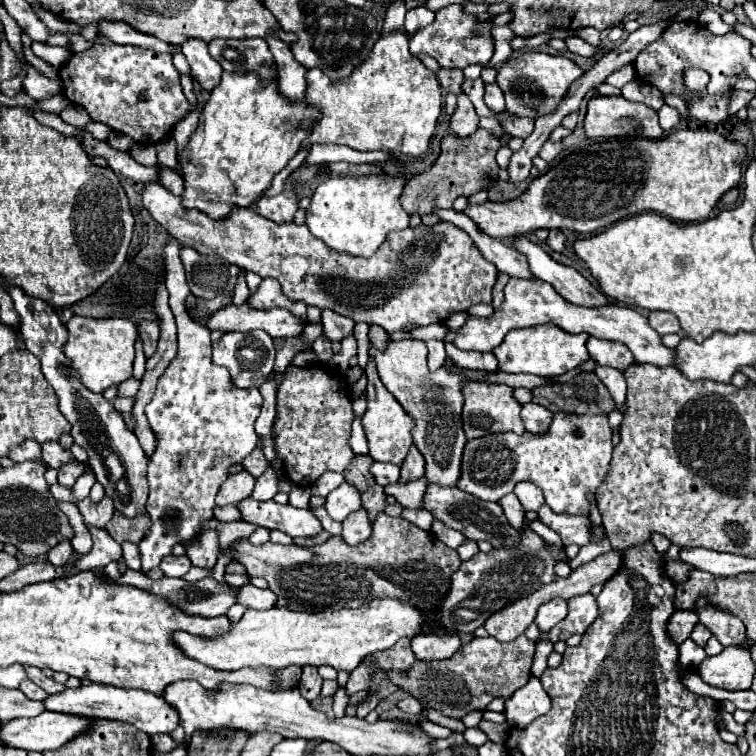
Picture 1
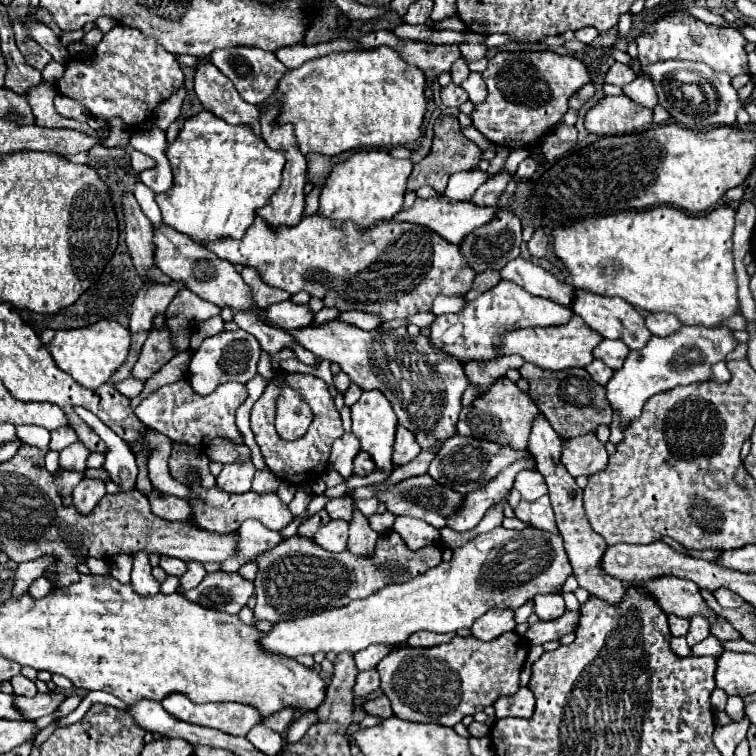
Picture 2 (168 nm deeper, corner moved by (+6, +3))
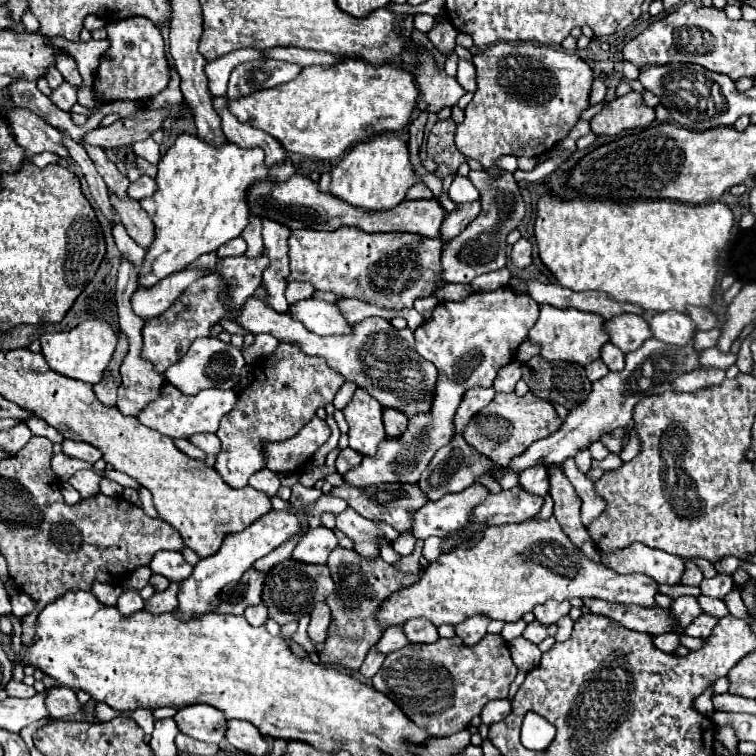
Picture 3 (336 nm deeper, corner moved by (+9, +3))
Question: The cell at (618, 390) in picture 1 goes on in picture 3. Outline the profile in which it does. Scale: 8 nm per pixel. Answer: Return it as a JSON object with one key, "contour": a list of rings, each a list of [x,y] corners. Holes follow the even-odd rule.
{"contour":[[[597,359],[597,361],[589,363],[589,365],[585,367],[585,371],[587,371],[587,377],[589,377],[591,381],[597,381],[597,379],[601,379],[601,377],[605,377],[605,375],[609,373],[607,365],[605,365],[601,359]]]}

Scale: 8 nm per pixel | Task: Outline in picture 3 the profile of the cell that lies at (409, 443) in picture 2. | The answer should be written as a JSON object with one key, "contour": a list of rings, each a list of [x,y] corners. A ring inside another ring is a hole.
{"contour":[[[383,409],[383,423],[385,423],[387,439],[399,439],[407,429],[407,417],[397,413],[395,409]]]}

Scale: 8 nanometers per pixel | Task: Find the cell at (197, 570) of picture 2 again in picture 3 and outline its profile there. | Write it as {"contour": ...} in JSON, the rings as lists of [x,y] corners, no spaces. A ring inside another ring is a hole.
{"contour":[[[181,581],[169,583],[169,587],[165,591],[157,591],[149,601],[145,601],[145,607],[151,613],[165,613],[165,611],[173,611],[177,607],[177,593],[181,589]]]}

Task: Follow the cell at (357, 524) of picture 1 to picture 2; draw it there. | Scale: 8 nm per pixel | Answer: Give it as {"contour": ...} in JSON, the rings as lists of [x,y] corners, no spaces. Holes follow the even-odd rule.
{"contour":[[[332,519],[328,525],[324,525],[316,531],[312,541],[316,541],[316,545],[320,545],[322,549],[328,549],[330,553],[340,553],[346,549],[348,523],[342,519],[336,519],[336,521]]]}

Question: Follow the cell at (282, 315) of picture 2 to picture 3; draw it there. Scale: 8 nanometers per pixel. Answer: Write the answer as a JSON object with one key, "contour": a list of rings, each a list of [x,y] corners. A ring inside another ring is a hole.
{"contour":[[[303,299],[289,307],[289,317],[301,321],[309,331],[317,335],[345,335],[351,333],[349,323],[341,317],[333,303],[319,299]]]}

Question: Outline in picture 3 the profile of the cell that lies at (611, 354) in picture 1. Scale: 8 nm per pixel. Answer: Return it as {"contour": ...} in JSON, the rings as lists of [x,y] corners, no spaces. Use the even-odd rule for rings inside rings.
{"contour":[[[607,343],[601,349],[601,359],[611,371],[621,371],[625,367],[625,355],[613,343]]]}

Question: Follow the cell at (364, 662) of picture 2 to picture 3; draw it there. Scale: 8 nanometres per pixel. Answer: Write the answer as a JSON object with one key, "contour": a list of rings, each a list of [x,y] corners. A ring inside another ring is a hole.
{"contour":[[[389,629],[389,631],[385,631],[385,633],[381,635],[381,639],[379,639],[373,647],[375,647],[379,653],[389,655],[389,653],[405,647],[407,643],[409,643],[409,641],[407,641],[407,637],[405,637],[405,633],[403,633],[401,629]]]}

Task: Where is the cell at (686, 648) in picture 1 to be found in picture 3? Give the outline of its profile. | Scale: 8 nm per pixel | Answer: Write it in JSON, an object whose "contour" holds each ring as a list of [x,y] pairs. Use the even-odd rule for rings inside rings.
{"contour":[[[661,633],[661,635],[655,637],[653,643],[655,643],[657,649],[661,649],[665,653],[675,653],[675,649],[681,645],[679,643],[679,637],[681,635],[677,635],[677,633]]]}

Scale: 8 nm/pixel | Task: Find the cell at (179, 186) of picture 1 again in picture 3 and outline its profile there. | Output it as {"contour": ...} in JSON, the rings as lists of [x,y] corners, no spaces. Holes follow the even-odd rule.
{"contour":[[[141,175],[135,183],[131,183],[129,185],[129,189],[127,189],[127,193],[131,195],[131,199],[141,199],[141,197],[149,197],[149,195],[153,195],[157,191],[157,181],[155,179],[151,179],[151,177],[147,177],[147,175]]]}

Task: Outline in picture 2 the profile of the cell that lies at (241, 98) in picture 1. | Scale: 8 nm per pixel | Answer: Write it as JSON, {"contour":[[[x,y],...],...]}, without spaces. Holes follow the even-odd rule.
{"contour":[[[202,111],[188,119],[178,133],[176,143],[166,147],[166,157],[174,175],[174,185],[156,195],[156,203],[162,211],[162,221],[172,229],[188,235],[194,243],[206,245],[218,239],[238,239],[252,225],[256,209],[268,203],[268,197],[276,193],[280,185],[280,175],[284,169],[284,153],[270,149],[260,137],[254,137],[252,129],[246,125],[228,125],[226,121],[214,117],[210,111]]]}

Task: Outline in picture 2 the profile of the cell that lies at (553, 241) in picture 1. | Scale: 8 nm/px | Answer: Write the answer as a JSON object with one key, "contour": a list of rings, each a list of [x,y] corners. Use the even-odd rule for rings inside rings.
{"contour":[[[536,229],[532,239],[528,241],[528,251],[532,257],[544,257],[546,255],[546,247],[548,247],[548,237],[544,235],[542,229]]]}

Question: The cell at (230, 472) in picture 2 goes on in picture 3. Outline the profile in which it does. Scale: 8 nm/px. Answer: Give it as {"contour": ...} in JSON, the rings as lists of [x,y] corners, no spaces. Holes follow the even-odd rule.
{"contour":[[[279,343],[277,351],[267,357],[271,361],[259,361],[255,365],[253,383],[239,393],[237,405],[221,419],[217,437],[221,439],[221,453],[217,455],[215,469],[221,479],[233,489],[247,485],[247,479],[265,467],[261,455],[263,441],[285,441],[299,433],[309,423],[317,407],[333,401],[345,379],[333,373],[321,357],[309,357],[297,349],[297,345]]]}

